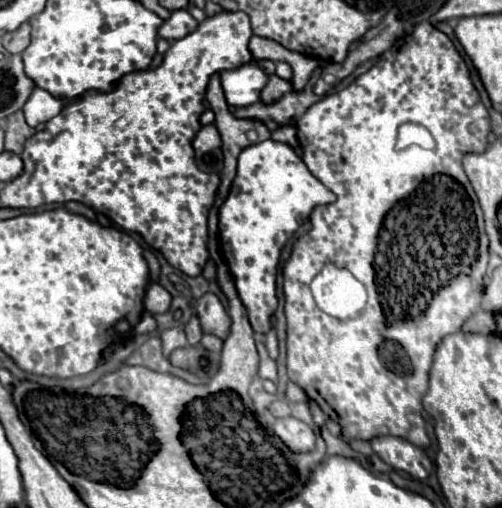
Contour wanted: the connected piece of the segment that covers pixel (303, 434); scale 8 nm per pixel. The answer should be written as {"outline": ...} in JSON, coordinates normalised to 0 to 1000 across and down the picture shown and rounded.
{"outline":[[[556,823],[548,831],[548,854],[576,878],[584,890],[620,890],[627,882],[627,850],[620,839],[592,823]]]}

